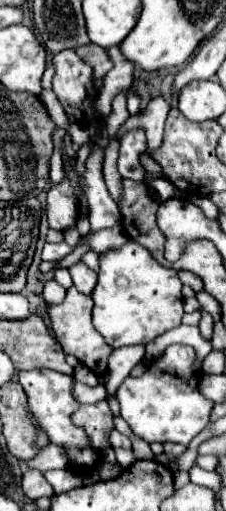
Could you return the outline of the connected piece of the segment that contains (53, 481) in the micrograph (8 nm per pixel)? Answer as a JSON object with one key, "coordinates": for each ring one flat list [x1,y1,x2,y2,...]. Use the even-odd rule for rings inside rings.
{"coordinates":[[47,470,47,472,43,472,43,476,55,488,55,494,83,486,81,476,75,474,75,472,69,472,69,470]]}

